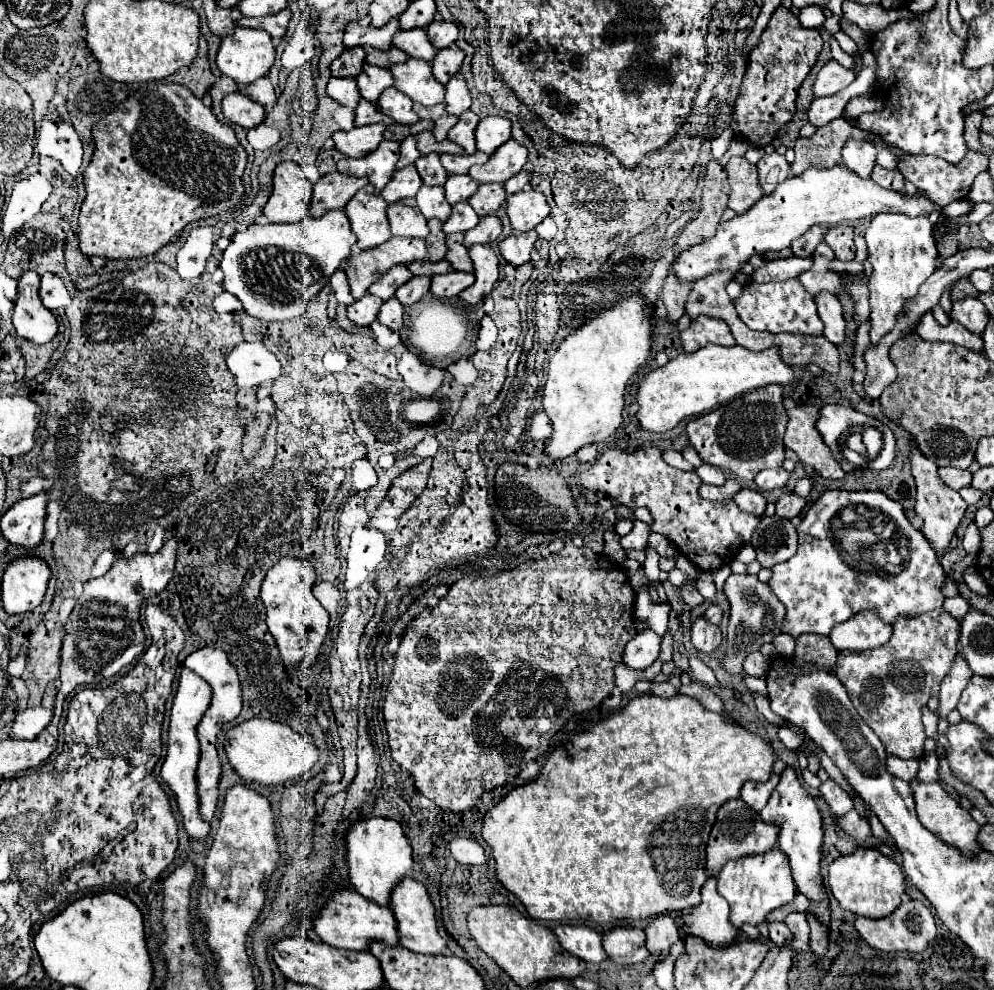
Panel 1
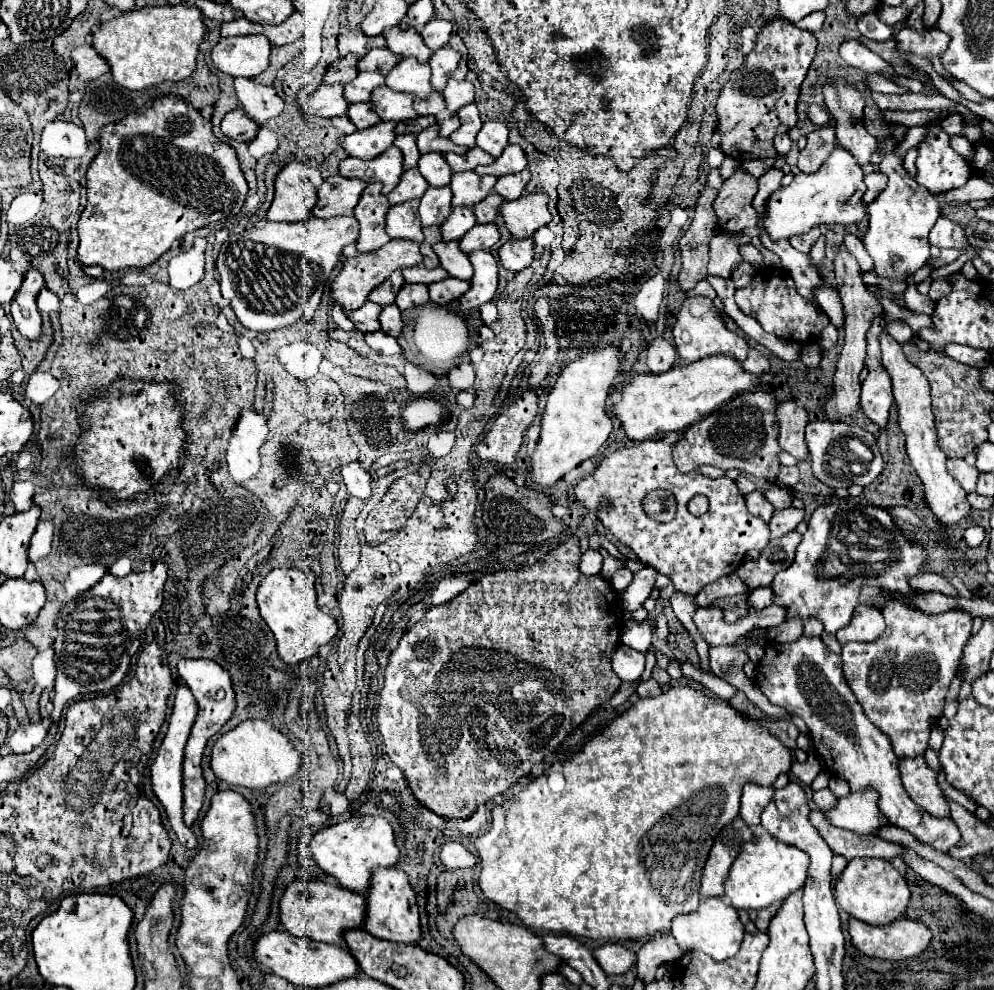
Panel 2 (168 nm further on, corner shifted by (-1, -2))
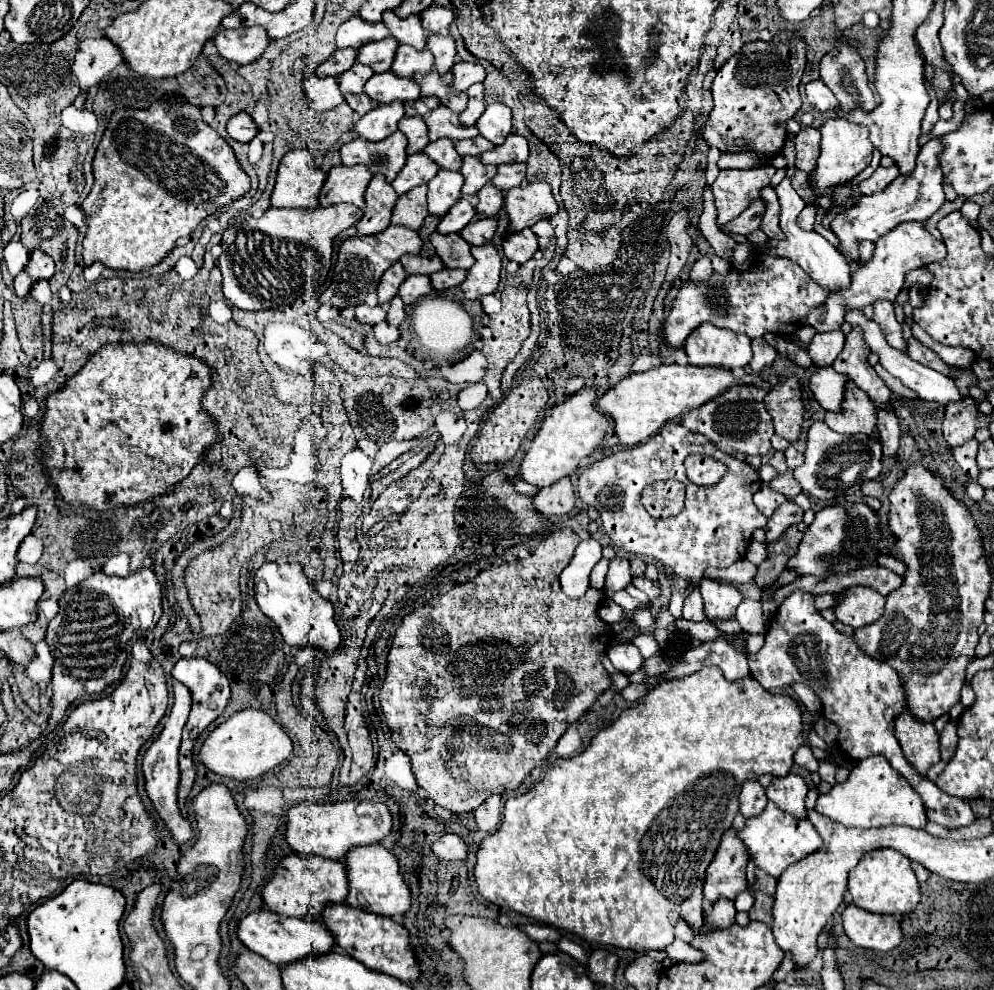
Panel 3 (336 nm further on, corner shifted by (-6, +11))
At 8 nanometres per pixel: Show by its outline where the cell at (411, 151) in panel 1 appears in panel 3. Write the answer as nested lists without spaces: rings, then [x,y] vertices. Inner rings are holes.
[[[401,118],[399,122],[399,130],[407,136],[409,146],[407,146],[407,154],[417,154],[423,152],[423,148],[429,144],[427,138],[427,124],[423,122],[423,118]]]

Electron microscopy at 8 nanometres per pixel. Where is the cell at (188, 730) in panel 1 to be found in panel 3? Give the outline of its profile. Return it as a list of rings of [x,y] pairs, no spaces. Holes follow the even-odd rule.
[[[173,680],[173,708],[171,714],[167,716],[165,728],[159,734],[159,738],[149,746],[147,754],[143,756],[143,774],[145,774],[145,788],[149,798],[153,800],[157,812],[161,814],[161,818],[167,822],[167,828],[173,834],[173,840],[177,844],[183,844],[187,840],[193,838],[193,828],[191,824],[181,816],[179,806],[177,806],[177,790],[179,790],[179,744],[181,744],[181,730],[189,718],[191,712],[191,692],[187,686],[183,686],[181,682]]]

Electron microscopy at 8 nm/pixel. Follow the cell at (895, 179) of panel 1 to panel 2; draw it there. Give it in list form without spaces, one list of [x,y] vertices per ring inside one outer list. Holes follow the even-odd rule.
[[[874,171],[874,173],[866,175],[864,183],[866,183],[866,187],[868,187],[866,193],[864,193],[864,205],[868,205],[870,201],[874,201],[874,199],[880,195],[880,191],[884,191],[884,187],[886,187],[886,179],[884,179],[884,173]]]

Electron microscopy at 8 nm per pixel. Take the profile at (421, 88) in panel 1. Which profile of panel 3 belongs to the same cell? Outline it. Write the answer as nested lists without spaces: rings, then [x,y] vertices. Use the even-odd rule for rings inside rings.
[[[401,44],[397,48],[395,60],[391,70],[397,76],[415,76],[415,74],[429,74],[433,68],[433,54],[425,48],[425,50],[413,50],[411,46]]]

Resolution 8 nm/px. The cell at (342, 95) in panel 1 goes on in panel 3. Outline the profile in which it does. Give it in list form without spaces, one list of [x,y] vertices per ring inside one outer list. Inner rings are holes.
[[[309,76],[305,78],[305,94],[309,108],[317,112],[327,112],[343,104],[343,94],[339,90],[339,78],[337,76]]]

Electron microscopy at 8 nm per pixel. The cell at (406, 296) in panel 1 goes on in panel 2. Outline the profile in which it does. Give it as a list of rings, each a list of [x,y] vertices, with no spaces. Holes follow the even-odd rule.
[[[404,283],[404,287],[400,289],[400,293],[396,297],[396,305],[400,307],[400,311],[406,311],[406,309],[412,309],[412,307],[418,307],[418,305],[424,305],[428,301],[430,301],[430,297],[428,297],[428,287],[426,285],[410,285],[410,283]]]

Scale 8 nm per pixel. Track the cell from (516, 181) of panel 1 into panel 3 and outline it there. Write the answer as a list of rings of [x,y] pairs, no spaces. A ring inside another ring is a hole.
[[[501,164],[493,178],[493,184],[505,192],[515,186],[521,186],[525,180],[525,170],[527,170],[525,164]]]

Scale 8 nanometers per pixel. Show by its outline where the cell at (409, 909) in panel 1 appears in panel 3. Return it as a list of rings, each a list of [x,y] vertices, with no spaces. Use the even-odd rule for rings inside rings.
[[[357,846],[349,850],[347,870],[349,870],[349,898],[347,904],[365,912],[373,912],[379,916],[405,916],[405,912],[411,908],[411,888],[405,882],[397,858],[383,848],[377,846]]]

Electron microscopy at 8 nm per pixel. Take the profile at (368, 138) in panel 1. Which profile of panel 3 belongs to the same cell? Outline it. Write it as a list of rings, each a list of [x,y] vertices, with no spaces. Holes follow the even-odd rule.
[[[393,102],[393,104],[383,104],[367,112],[357,124],[355,132],[359,138],[369,140],[369,142],[381,142],[389,134],[397,130],[397,122],[403,118],[403,102]]]

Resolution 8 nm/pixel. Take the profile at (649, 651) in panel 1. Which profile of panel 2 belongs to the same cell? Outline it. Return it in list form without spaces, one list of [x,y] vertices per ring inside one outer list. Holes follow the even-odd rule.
[[[620,645],[614,651],[612,661],[614,661],[612,669],[622,681],[638,681],[640,675],[644,673],[644,655],[626,645]]]

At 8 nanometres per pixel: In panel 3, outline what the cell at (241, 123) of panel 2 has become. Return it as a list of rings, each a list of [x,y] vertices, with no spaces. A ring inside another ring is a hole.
[[[239,112],[235,114],[229,124],[227,124],[227,132],[231,138],[239,140],[239,142],[251,142],[257,134],[257,124],[253,122],[253,118],[247,112]]]

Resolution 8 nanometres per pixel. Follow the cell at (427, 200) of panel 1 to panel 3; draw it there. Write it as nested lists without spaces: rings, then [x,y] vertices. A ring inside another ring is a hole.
[[[439,170],[437,176],[429,182],[429,192],[427,192],[429,214],[445,216],[447,210],[455,204],[455,200],[461,198],[461,186],[463,186],[463,176],[459,172]]]

